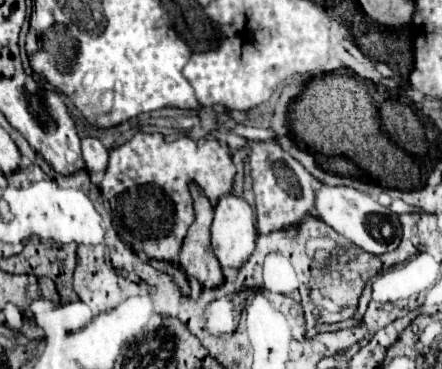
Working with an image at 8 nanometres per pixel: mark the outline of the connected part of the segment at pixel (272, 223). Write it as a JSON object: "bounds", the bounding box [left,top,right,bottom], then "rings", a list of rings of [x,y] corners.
{"bounds":[250,142,316,234],"rings":[[[254,142],[250,148],[250,174],[254,180],[256,194],[256,216],[260,234],[282,232],[292,226],[298,226],[302,220],[312,216],[314,200],[316,200],[316,178],[304,170],[300,162],[296,162],[290,154],[282,152],[282,148],[274,142]]]}

